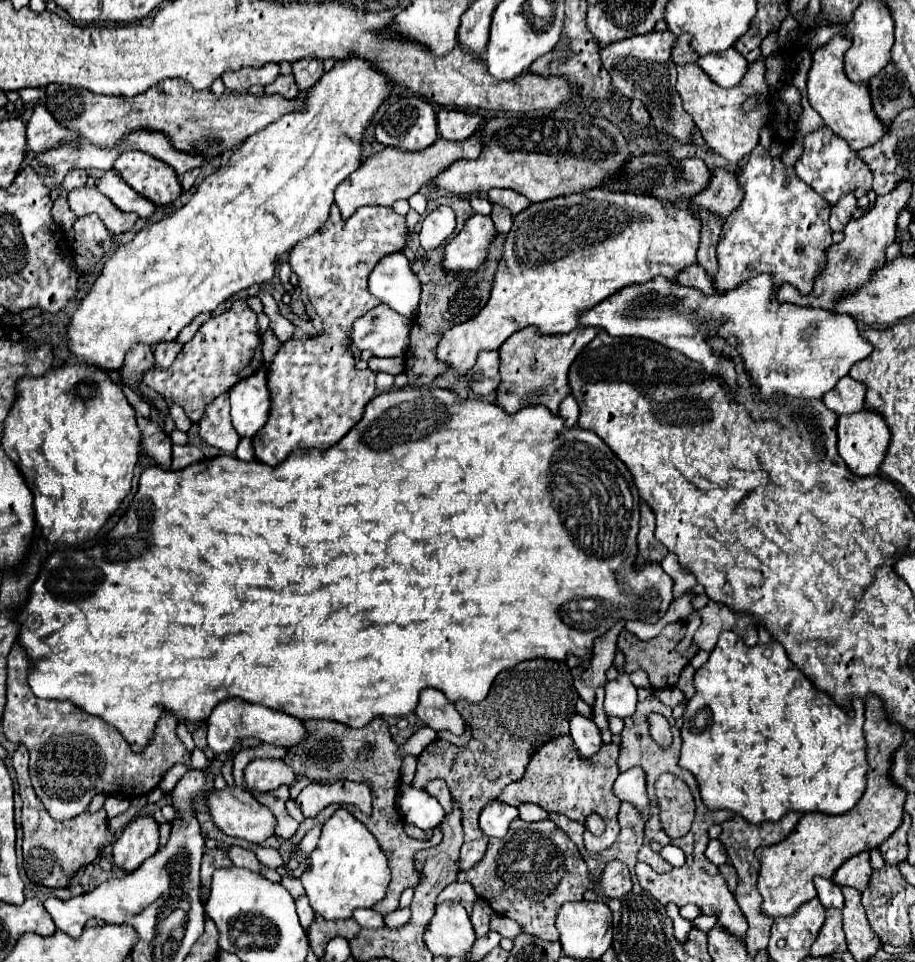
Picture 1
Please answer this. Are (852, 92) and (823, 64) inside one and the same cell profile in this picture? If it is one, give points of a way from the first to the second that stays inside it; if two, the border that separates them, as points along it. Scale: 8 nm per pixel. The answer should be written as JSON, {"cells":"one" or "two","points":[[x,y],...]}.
{"cells":"one","points":[[834,81]]}

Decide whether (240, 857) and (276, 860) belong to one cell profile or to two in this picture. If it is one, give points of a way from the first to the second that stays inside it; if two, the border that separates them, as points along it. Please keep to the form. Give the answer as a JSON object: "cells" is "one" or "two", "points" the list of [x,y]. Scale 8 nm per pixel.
{"cells":"two","points":[[254,850],[256,857],[258,858],[258,861],[260,861],[262,865],[265,865],[270,869],[276,870]]}

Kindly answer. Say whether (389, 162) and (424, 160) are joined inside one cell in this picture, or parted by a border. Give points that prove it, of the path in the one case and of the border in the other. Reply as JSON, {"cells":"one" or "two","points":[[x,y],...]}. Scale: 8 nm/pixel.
{"cells":"one","points":[[407,161]]}

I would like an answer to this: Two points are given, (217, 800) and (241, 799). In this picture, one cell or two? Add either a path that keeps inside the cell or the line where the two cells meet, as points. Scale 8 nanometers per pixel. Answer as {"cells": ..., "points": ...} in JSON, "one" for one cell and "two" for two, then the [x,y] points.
{"cells":"one","points":[[234,791]]}

